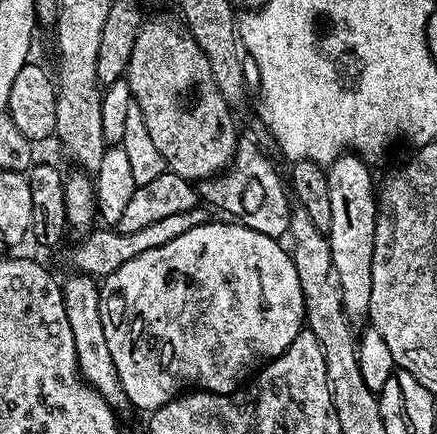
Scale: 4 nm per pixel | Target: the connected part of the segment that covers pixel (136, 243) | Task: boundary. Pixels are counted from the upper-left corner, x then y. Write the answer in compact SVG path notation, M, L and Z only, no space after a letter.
M196 208L189 212L177 212L177 216L165 216L165 220L157 220L156 223L148 224L146 228L141 228L137 232L120 234L114 228L92 229L83 236L85 238L73 250L68 252L67 262L72 266L72 271L86 274L88 278L102 280L108 278L110 274L115 274L117 268L121 268L121 264L129 264L129 260L141 256L141 252L161 248L161 244L169 244L169 240L185 236L185 232L204 225L208 218L209 215L203 211L203 208Z

